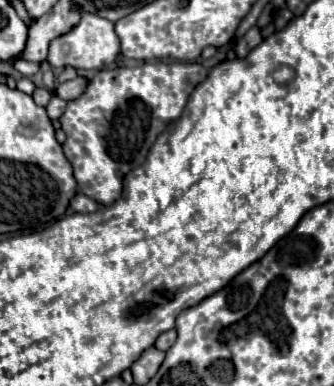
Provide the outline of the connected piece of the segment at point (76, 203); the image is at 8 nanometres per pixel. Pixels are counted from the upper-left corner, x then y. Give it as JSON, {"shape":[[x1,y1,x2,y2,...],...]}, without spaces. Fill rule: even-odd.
{"shape":[[81,191,71,199,71,205,69,205,73,211,77,211,77,213,89,213,89,211,95,211,97,207,99,207,99,203,97,201,93,201,93,199,89,199,87,195,83,195]]}

